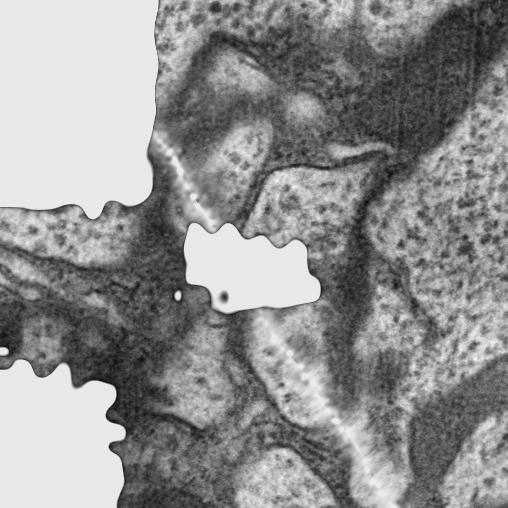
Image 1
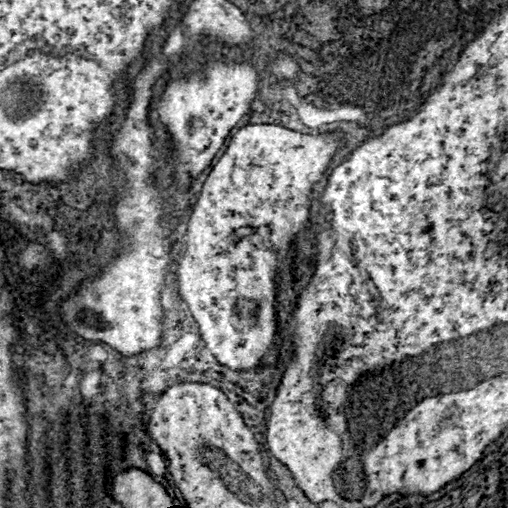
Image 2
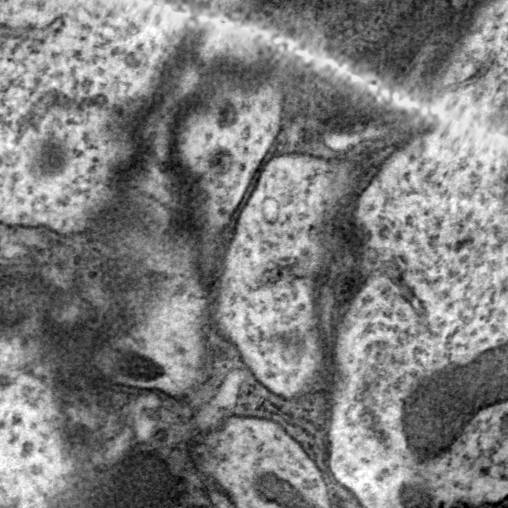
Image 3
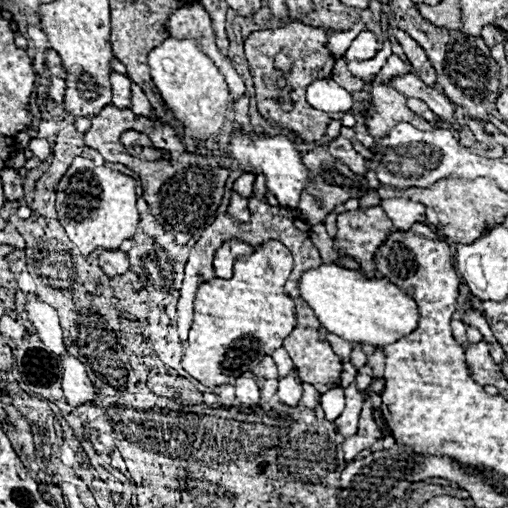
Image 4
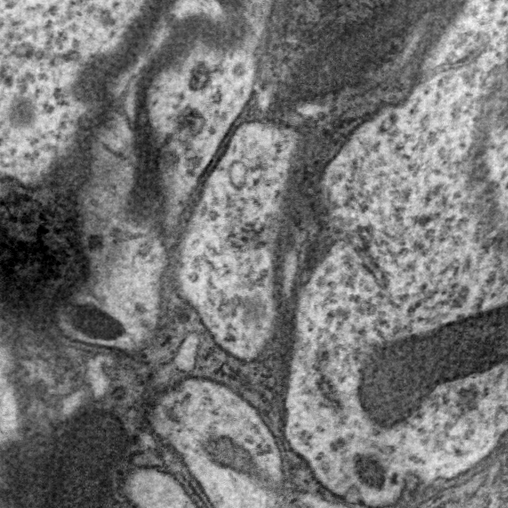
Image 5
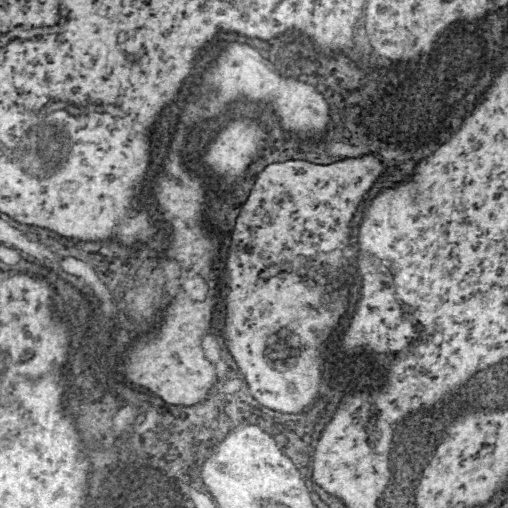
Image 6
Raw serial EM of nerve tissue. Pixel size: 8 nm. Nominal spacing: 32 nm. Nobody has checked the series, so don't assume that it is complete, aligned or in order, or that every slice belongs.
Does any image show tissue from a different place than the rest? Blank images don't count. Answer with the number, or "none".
4

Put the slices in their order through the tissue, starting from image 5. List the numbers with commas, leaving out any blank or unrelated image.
5, 3, 2, 1, 6

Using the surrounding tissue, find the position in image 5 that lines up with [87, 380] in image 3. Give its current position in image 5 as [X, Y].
[47, 336]

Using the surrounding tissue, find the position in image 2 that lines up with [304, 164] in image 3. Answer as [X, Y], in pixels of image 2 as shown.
[276, 136]

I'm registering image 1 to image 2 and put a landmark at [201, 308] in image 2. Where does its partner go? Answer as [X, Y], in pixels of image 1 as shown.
[264, 370]

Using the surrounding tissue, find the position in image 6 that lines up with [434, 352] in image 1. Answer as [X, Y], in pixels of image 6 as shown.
[418, 355]

